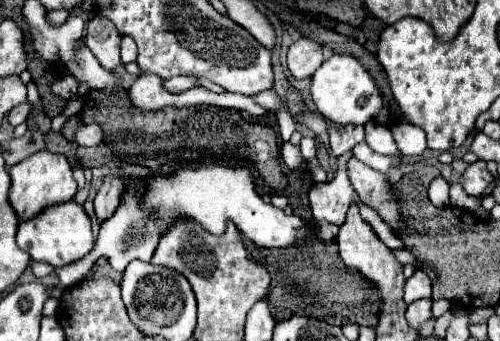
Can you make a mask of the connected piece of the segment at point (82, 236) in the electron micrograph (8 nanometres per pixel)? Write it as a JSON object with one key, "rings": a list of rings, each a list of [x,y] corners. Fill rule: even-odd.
{"rings":[[[74,199],[66,203],[56,203],[40,211],[36,217],[26,219],[18,225],[16,243],[22,251],[30,253],[34,261],[44,261],[52,267],[64,267],[68,263],[74,263],[88,255],[94,247],[94,237],[90,229],[90,219],[84,213],[82,205],[78,205]]]}

